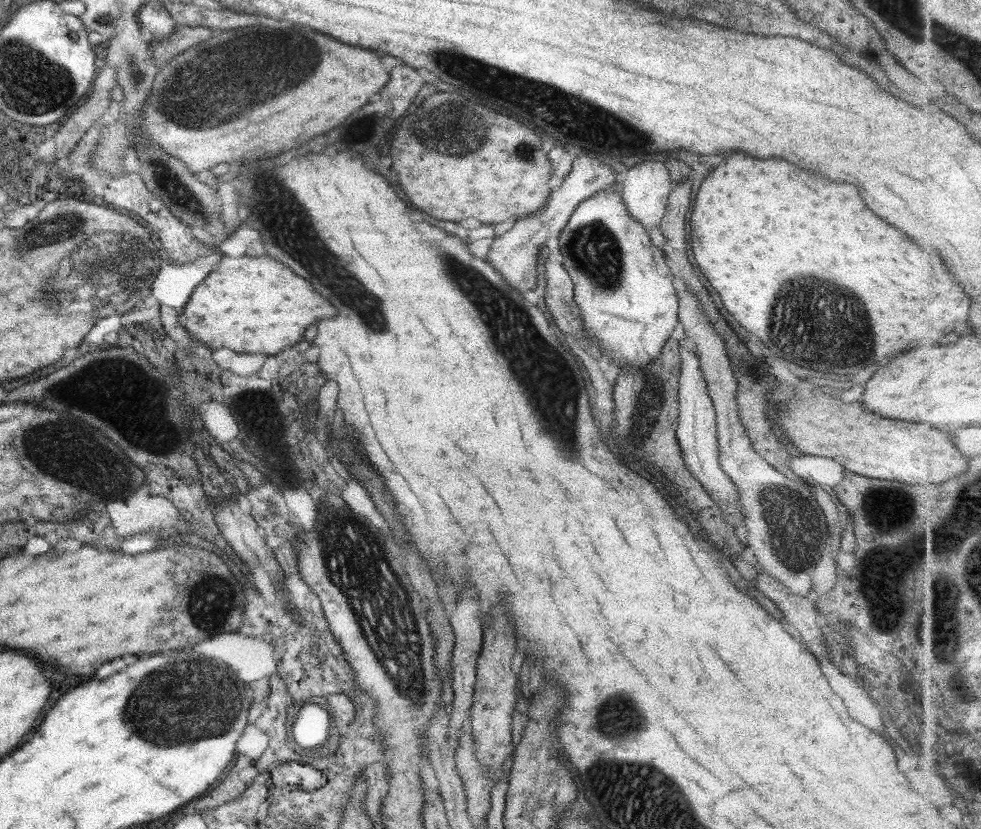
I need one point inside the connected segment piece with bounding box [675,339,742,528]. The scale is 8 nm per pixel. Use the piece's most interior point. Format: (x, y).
(696, 434)

